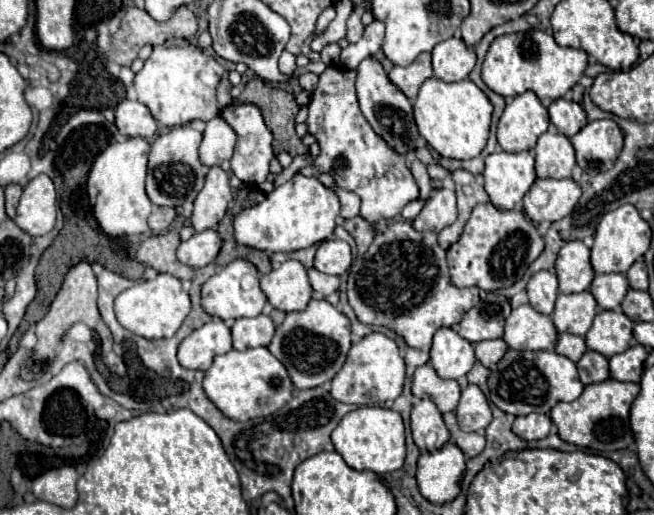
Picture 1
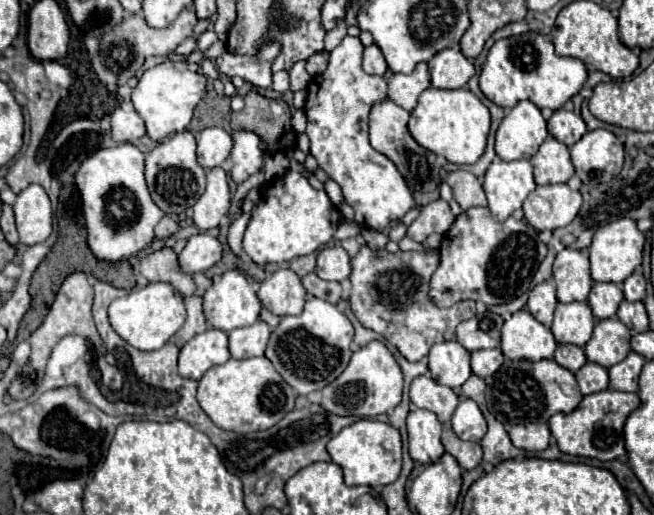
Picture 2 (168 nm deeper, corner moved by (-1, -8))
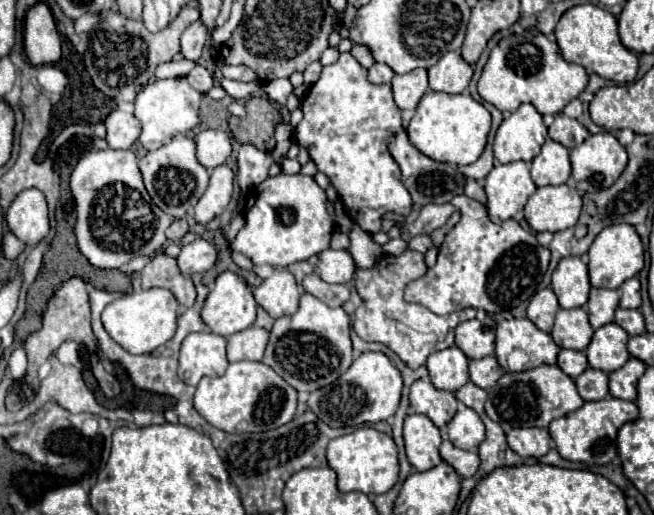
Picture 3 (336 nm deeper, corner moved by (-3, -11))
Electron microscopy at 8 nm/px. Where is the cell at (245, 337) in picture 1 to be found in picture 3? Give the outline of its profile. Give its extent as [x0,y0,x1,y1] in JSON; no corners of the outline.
[228,326,268,360]

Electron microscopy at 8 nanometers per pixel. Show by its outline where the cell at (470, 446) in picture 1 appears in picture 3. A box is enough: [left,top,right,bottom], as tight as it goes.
[440,438,480,478]

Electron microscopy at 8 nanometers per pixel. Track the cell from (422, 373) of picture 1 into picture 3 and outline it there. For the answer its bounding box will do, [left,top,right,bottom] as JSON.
[410,380,458,432]

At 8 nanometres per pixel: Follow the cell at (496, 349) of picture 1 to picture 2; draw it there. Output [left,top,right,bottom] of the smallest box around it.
[470,349,504,379]

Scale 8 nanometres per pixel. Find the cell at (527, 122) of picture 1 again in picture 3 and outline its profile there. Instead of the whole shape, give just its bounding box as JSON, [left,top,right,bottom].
[494,104,546,164]

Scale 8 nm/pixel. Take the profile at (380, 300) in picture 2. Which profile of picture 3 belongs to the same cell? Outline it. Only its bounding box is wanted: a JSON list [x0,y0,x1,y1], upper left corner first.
[354,250,476,368]

